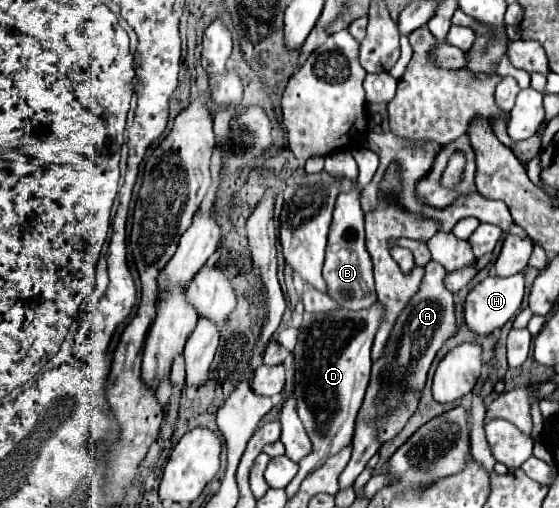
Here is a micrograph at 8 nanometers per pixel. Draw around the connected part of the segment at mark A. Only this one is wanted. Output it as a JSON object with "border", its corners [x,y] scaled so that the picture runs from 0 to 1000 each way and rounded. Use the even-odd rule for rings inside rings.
{"border":[[[766,516],[758,524],[758,547],[751,555],[748,579],[733,591],[726,610],[708,630],[708,642],[701,650],[687,701],[673,717],[665,717],[662,760],[655,768],[655,783],[651,783],[651,795],[644,803],[640,831],[637,831],[637,854],[630,866],[633,890],[630,890],[623,917],[608,933],[608,965],[619,965],[633,953],[640,933],[651,925],[655,909],[680,882],[680,870],[673,862],[669,827],[691,819],[705,799],[712,799],[726,764],[748,764],[748,768],[758,764],[762,736],[766,736],[766,724],[769,724],[780,693],[812,654],[812,583],[791,559],[794,539],[798,539],[798,531],[784,516]]]}

